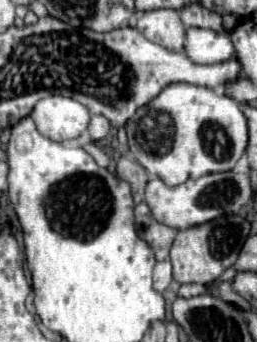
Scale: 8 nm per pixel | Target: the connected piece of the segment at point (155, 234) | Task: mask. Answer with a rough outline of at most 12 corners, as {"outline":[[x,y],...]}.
{"outline":[[149,211],[135,215],[137,235],[157,261],[169,257],[173,227],[155,221]]}

